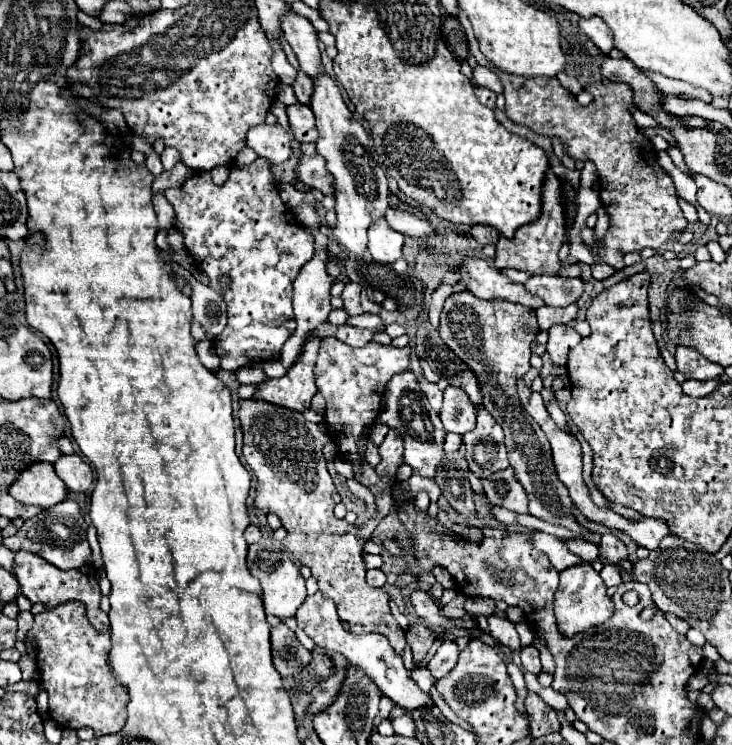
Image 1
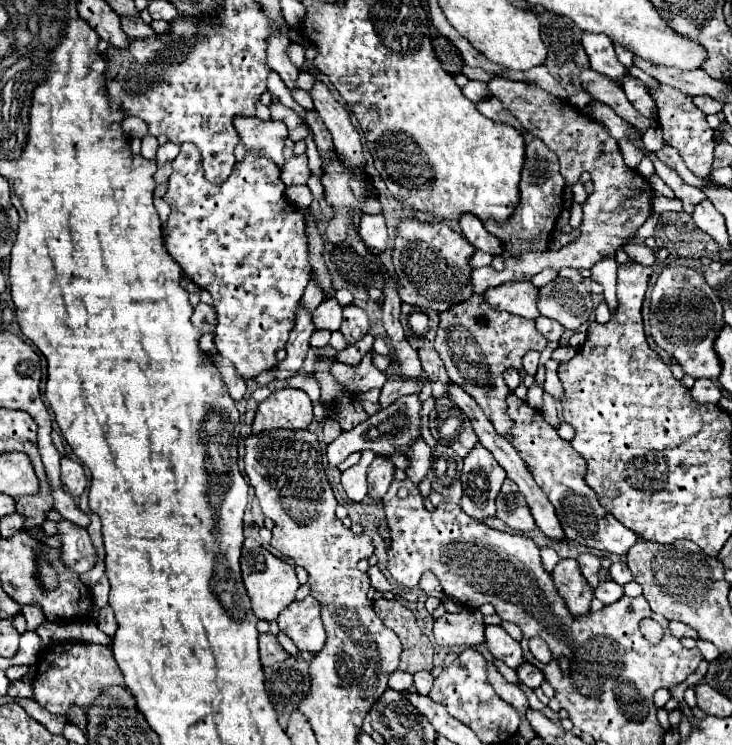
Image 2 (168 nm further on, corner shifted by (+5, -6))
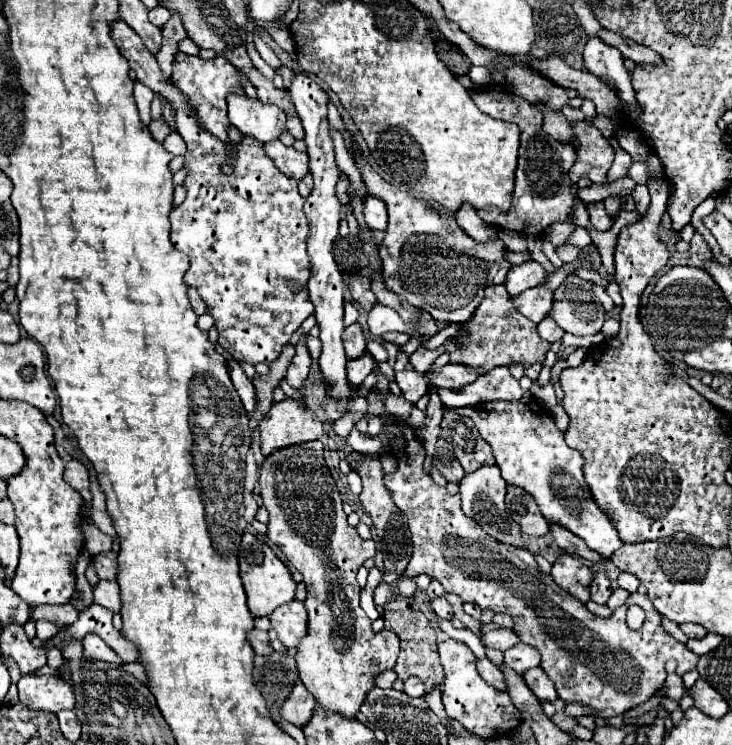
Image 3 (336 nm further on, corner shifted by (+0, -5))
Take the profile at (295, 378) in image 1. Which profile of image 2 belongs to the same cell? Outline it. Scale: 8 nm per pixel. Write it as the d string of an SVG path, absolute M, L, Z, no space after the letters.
M297 388L275 390L267 400L257 406L253 420L253 432L273 428L307 428L313 420L313 406L307 392Z

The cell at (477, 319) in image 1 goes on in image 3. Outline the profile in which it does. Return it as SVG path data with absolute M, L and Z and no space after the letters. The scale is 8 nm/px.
M492 285L486 289L486 297L482 299L480 307L476 309L470 323L460 325L462 329L470 331L470 335L448 343L434 353L450 351L450 363L464 363L478 367L482 373L488 373L490 369L498 365L512 365L512 363L542 363L546 353L550 351L550 343L544 341L538 331L536 323L532 323L528 317L524 317L520 311L510 305L510 295L504 285Z

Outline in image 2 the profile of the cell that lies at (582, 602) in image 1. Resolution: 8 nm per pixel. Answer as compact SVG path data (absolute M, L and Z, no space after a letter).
M561 560L551 572L551 576L553 576L557 592L565 600L567 610L575 618L591 612L591 600L595 594L589 582L585 582L577 560Z

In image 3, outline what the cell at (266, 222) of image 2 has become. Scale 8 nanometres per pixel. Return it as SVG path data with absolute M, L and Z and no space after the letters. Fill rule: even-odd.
M124 21L112 25L112 39L134 69L136 79L170 103L176 131L188 145L184 155L184 167L188 169L184 185L188 195L186 201L170 213L172 245L190 257L190 269L184 275L184 283L198 289L200 297L204 299L206 313L214 317L214 327L220 335L218 345L224 351L228 351L236 361L270 365L280 355L282 347L290 341L300 323L314 313L314 305L310 305L310 297L306 297L306 281L310 279L310 257L306 253L306 237L310 229L304 215L306 199L300 197L296 181L284 177L284 173L272 165L270 157L266 157L262 149L262 143L254 141L254 137L242 137L240 143L232 143L232 149L226 149L226 143L214 139L212 133L206 133L202 123L196 119L196 113L188 109L190 101L186 101L180 89L174 87L172 81L160 71L156 57L150 55L142 39ZM226 161L234 165L234 173L230 175L224 175L220 169Z

